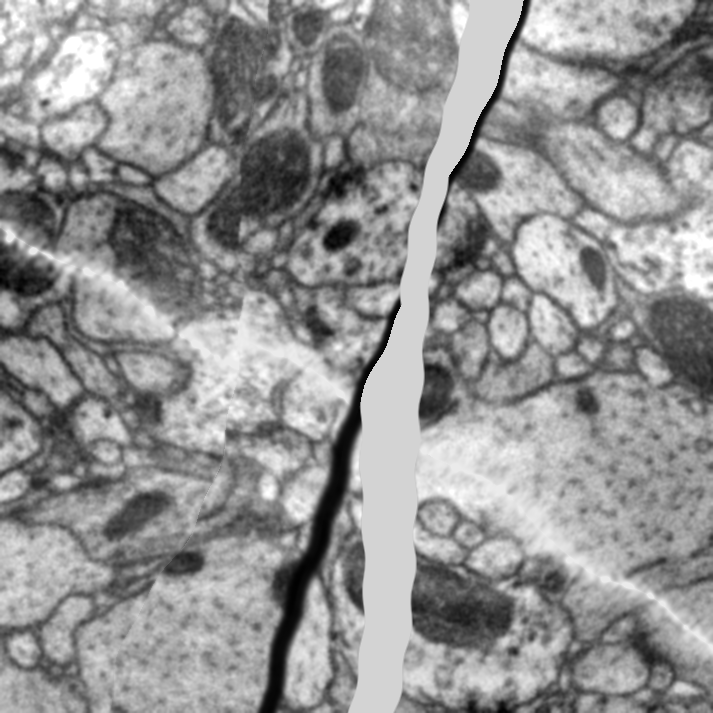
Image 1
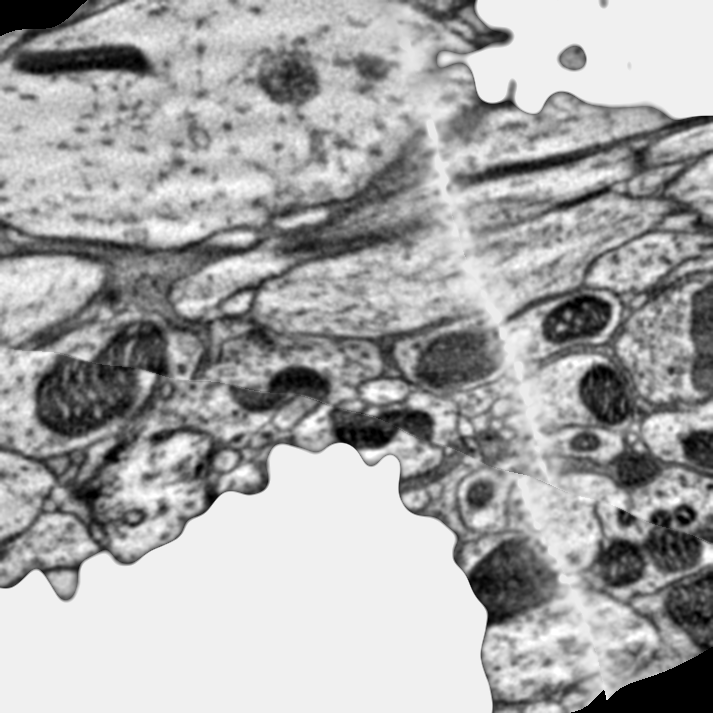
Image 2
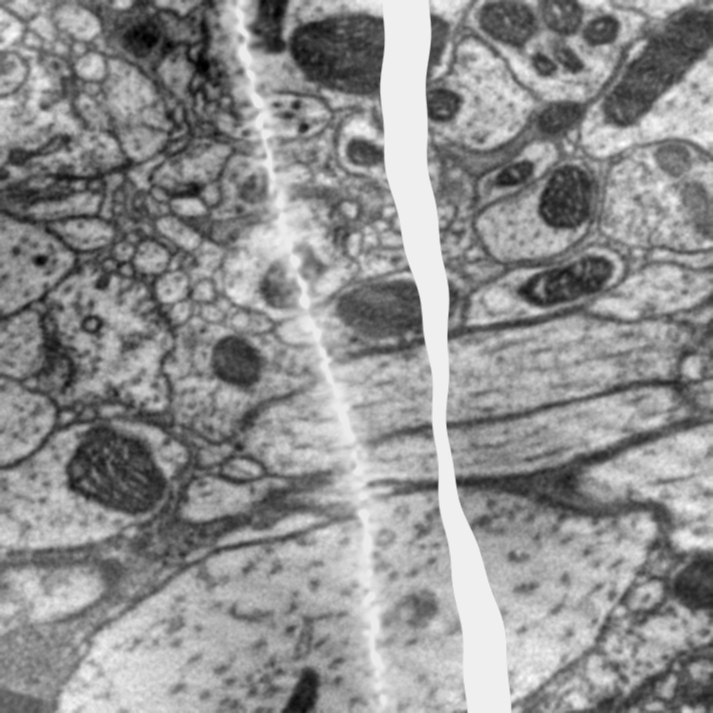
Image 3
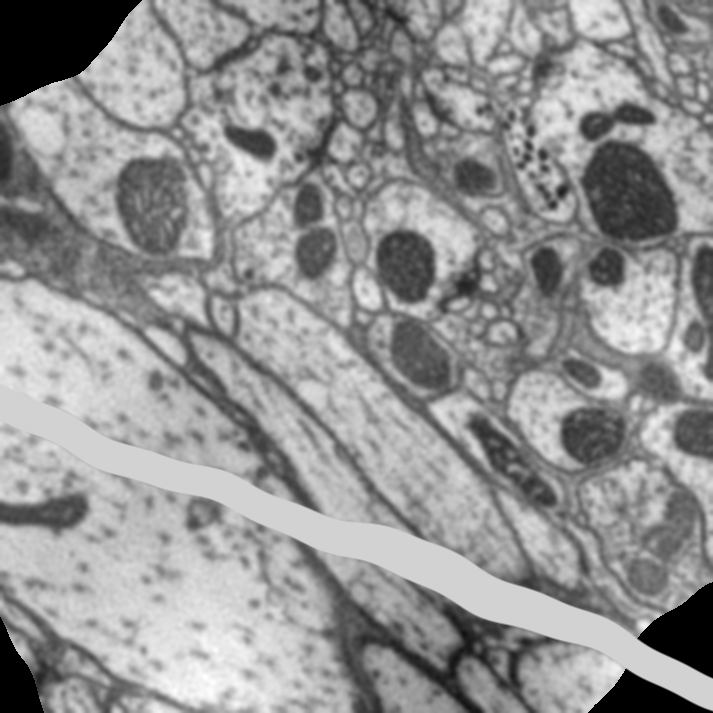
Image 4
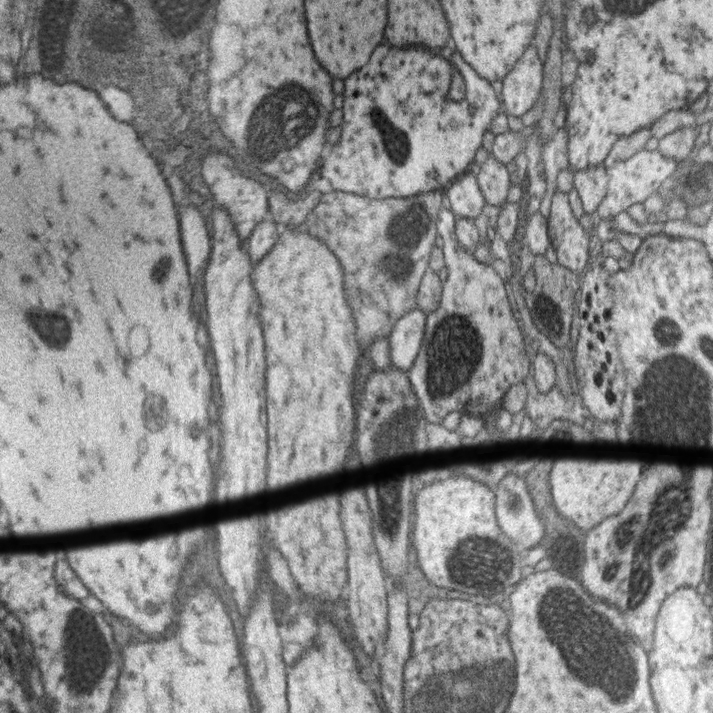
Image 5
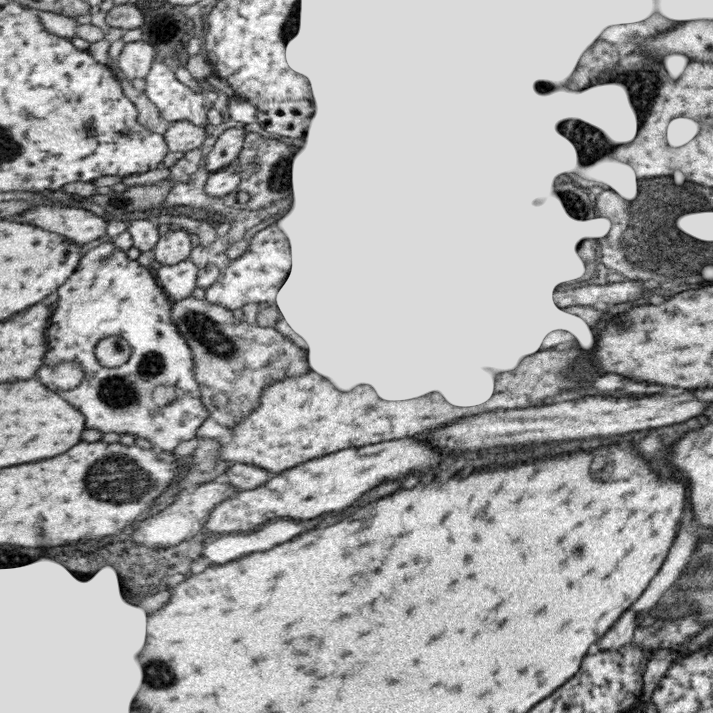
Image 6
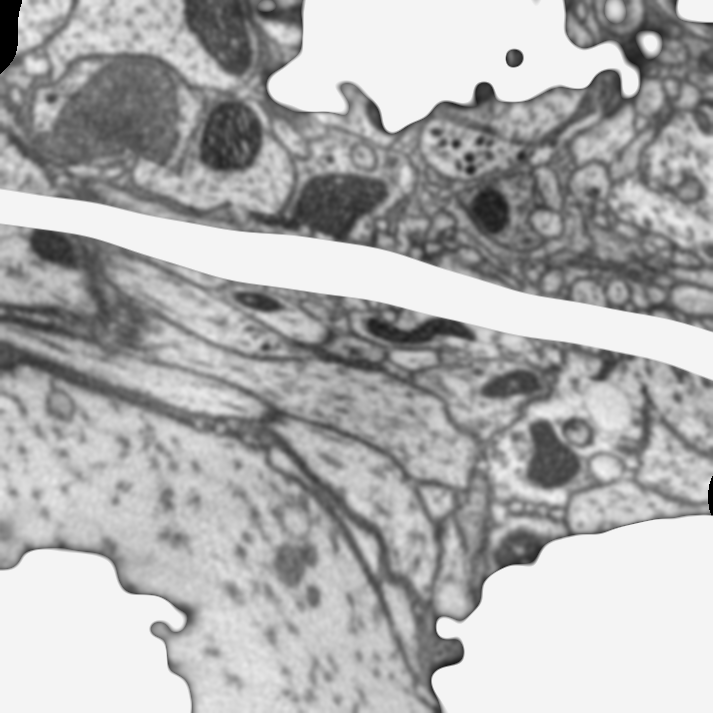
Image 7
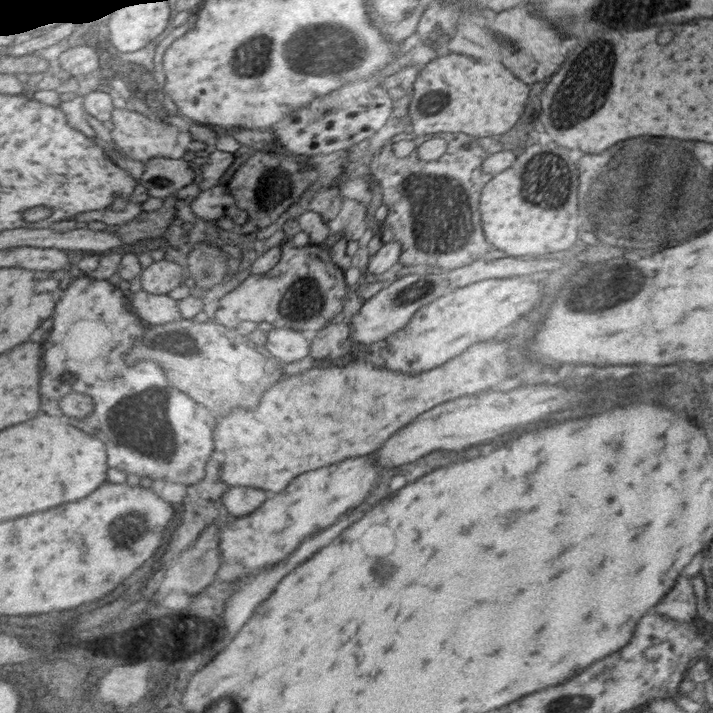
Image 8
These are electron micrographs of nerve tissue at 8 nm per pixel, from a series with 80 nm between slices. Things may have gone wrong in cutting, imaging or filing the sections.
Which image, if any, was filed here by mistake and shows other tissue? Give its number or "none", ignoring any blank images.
1

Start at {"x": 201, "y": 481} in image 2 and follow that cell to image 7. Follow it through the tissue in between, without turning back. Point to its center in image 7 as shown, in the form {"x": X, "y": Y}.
{"x": 532, "y": 459}

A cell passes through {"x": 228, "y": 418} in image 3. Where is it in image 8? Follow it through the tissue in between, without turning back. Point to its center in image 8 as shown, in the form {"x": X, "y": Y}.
{"x": 214, "y": 363}

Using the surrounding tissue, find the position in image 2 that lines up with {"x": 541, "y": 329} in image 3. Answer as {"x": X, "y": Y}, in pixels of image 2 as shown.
{"x": 536, "y": 294}

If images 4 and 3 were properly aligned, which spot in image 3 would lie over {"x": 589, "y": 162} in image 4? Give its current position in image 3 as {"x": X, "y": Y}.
{"x": 298, "y": 63}

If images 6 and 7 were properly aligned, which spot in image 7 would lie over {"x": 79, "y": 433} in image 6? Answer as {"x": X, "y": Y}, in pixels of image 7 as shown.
{"x": 572, "y": 511}

